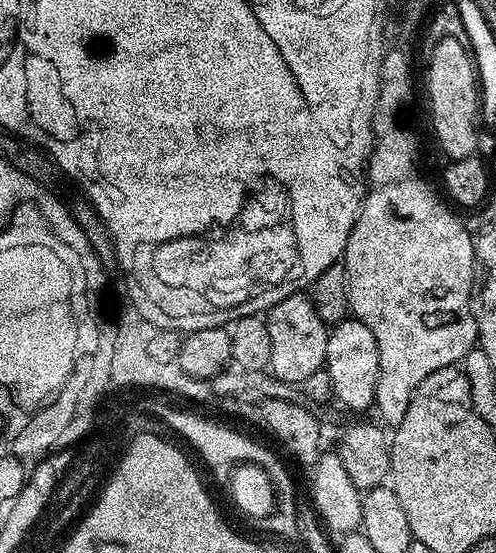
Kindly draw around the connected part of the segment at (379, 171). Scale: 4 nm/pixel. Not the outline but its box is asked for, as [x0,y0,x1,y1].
[342,50,478,426]

